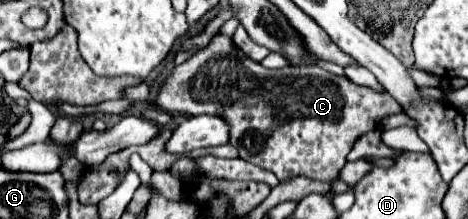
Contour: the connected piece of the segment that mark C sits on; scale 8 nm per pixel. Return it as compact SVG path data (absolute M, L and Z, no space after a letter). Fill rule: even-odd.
M225 35L215 37L205 49L195 53L193 59L171 71L157 95L157 105L167 111L181 111L189 115L219 115L231 127L229 143L239 151L239 157L247 163L273 171L279 181L287 179L289 175L307 175L319 181L335 179L345 163L345 155L353 149L355 139L375 129L375 121L379 127L381 117L399 113L399 103L395 103L391 95L361 87L351 79L337 77L321 67L265 69L245 57L231 43L231 37ZM229 105L243 105L249 107L249 111L221 111Z

